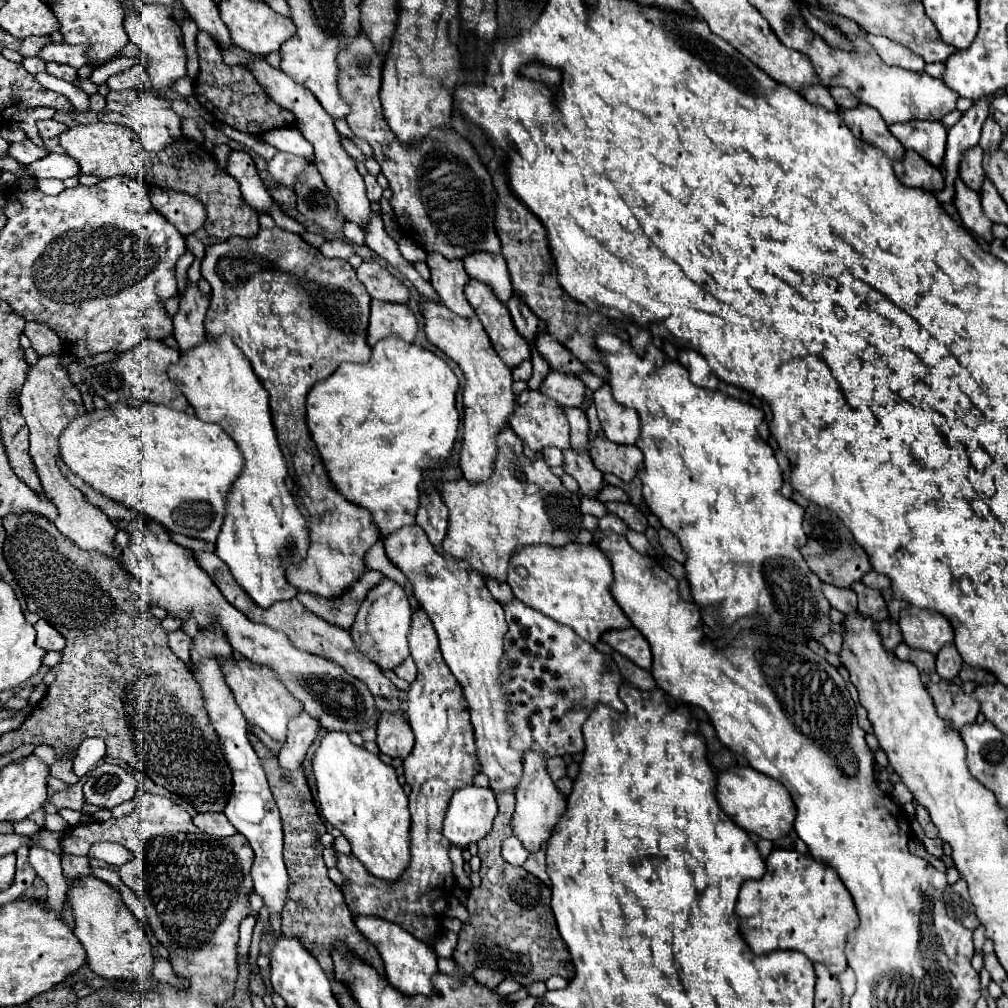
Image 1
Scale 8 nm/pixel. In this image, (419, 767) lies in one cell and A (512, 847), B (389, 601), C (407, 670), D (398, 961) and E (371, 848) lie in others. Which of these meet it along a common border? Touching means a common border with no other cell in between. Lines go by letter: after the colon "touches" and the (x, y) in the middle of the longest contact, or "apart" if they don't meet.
A: apart
B: touches (407, 635)
C: touches (415, 667)
D: touches (396, 924)
E: touches (409, 849)

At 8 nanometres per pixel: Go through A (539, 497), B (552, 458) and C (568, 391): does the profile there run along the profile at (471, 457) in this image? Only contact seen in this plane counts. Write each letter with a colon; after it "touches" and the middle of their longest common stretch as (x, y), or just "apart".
A: touches (493, 462)
B: apart
C: apart

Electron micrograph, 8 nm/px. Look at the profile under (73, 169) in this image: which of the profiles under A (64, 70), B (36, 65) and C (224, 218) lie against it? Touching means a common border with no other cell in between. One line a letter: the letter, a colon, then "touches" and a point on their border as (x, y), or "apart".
A: apart
B: apart
C: touches (76, 160)

